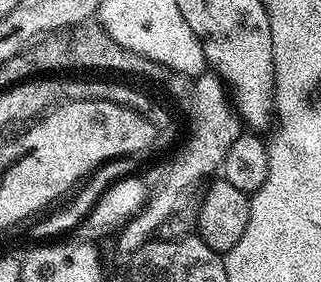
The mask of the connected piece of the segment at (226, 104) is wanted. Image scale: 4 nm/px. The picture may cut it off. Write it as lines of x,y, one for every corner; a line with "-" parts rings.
211,71
200,72
196,85
189,91
191,97
191,130
179,149
179,154
166,166
162,174
162,185
157,195
153,195
139,214
128,219
123,228
119,229
119,249
124,255
132,255
147,241
152,240
151,230
155,225
166,223
165,218
176,206
177,199
188,191
196,178
203,177
203,173
218,174
223,168
223,160
233,147
233,142
239,138
241,132
241,118
233,104
232,94
222,77

